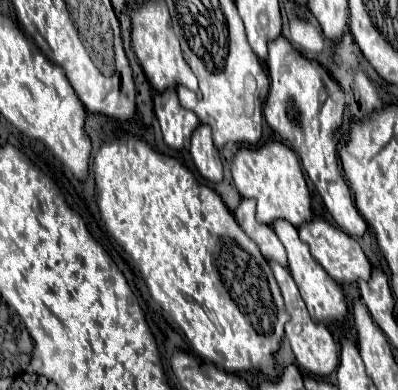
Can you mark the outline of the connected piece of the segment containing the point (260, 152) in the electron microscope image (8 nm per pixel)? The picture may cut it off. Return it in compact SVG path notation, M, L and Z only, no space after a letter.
M269 141L263 147L241 147L231 165L233 181L241 197L257 199L257 221L271 225L275 219L287 219L295 227L309 221L311 195L305 183L305 175L297 155L281 141Z

